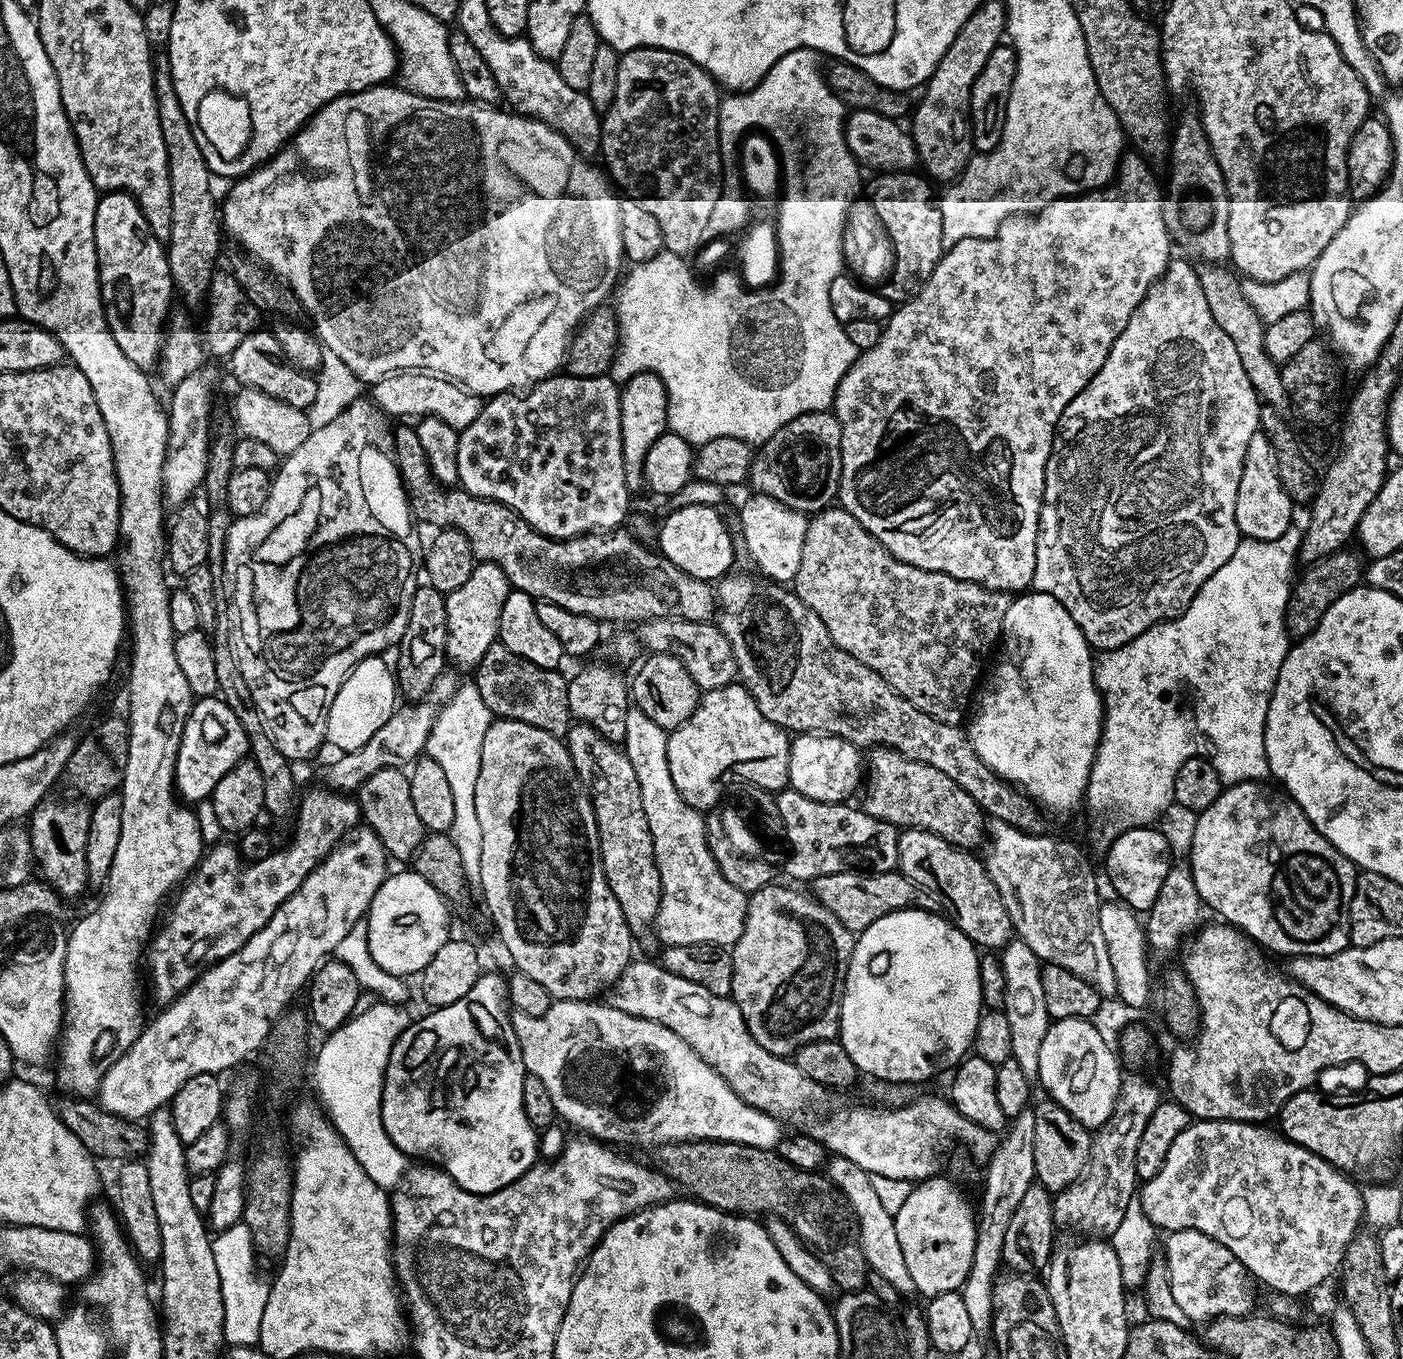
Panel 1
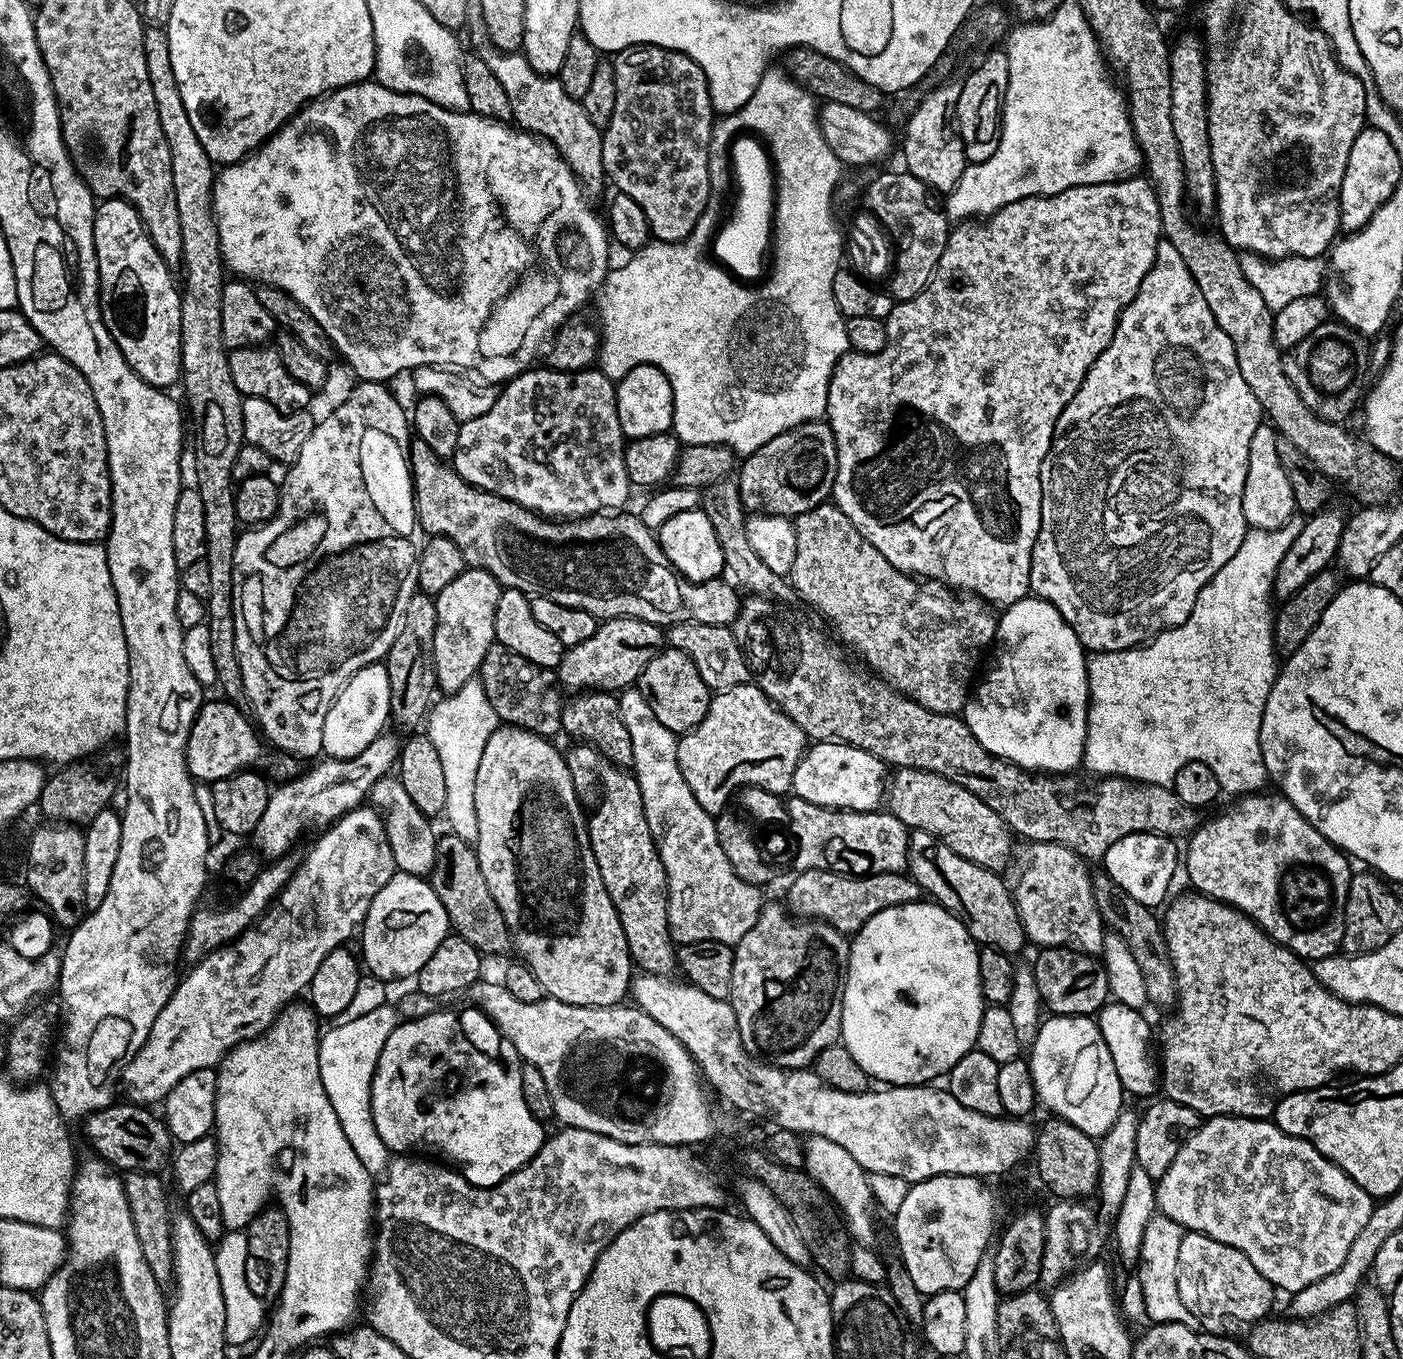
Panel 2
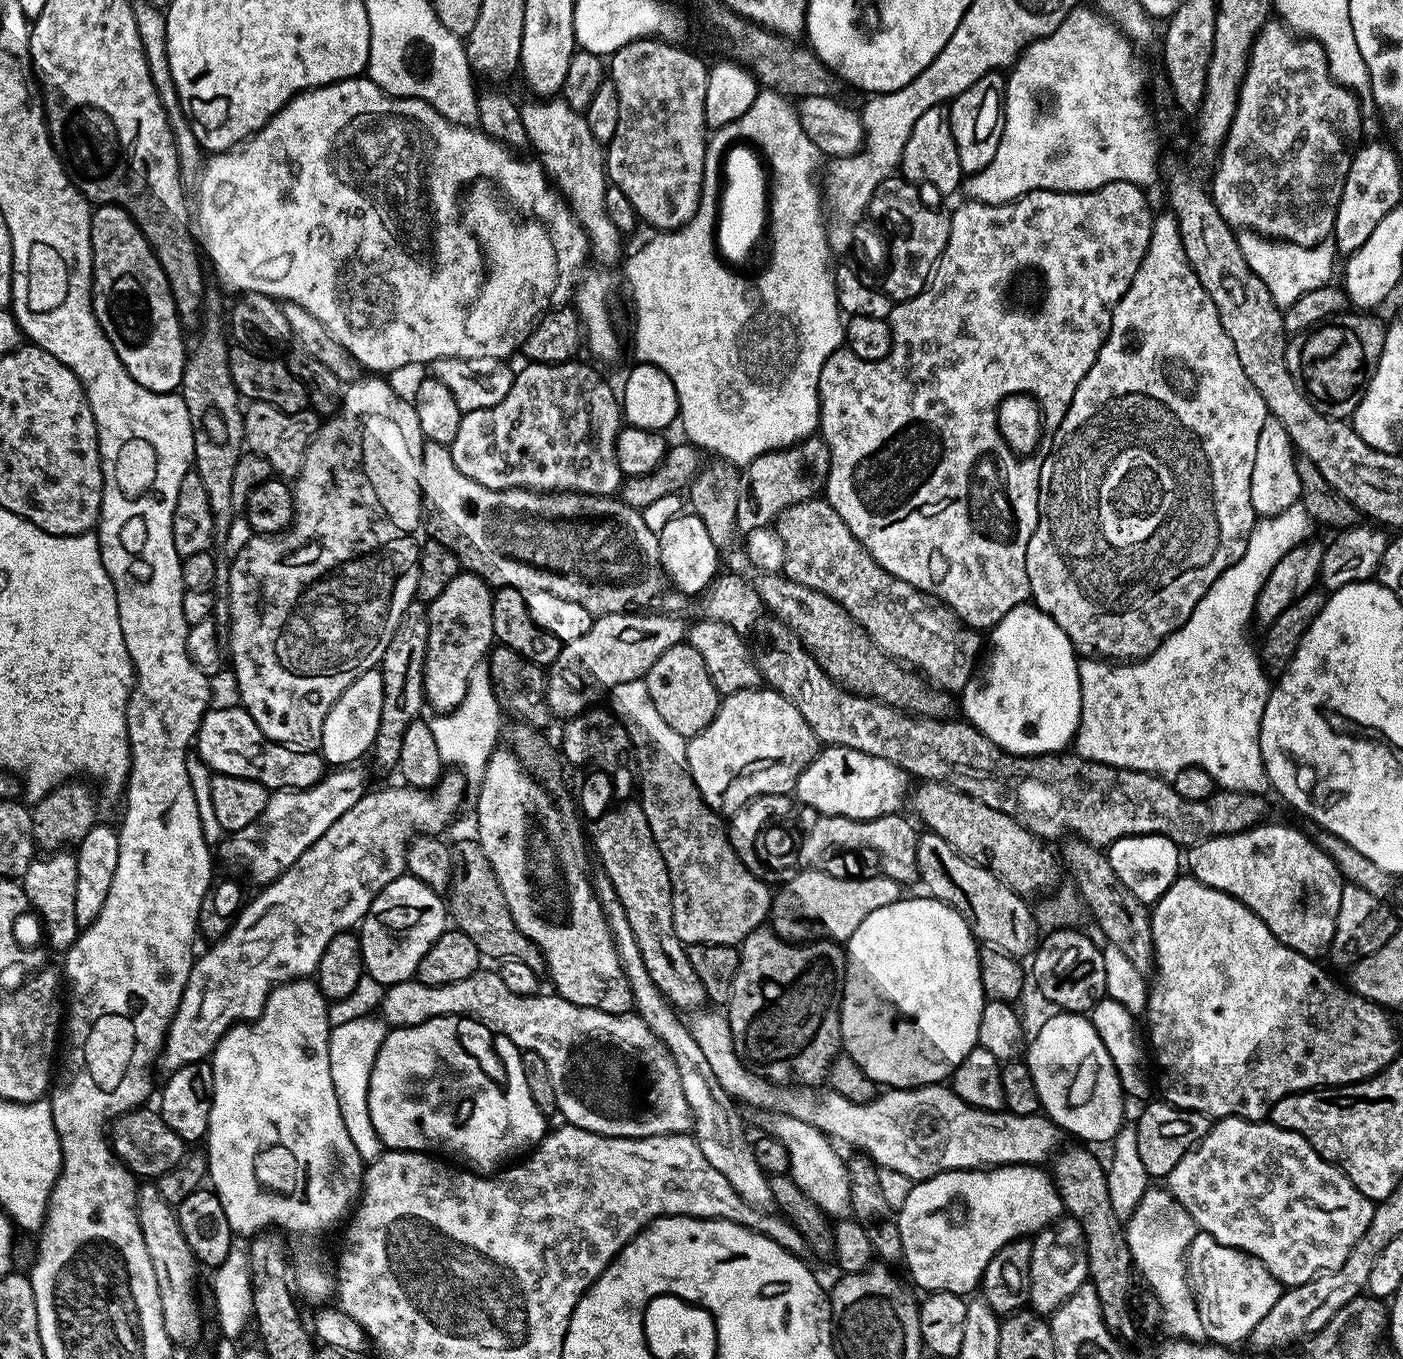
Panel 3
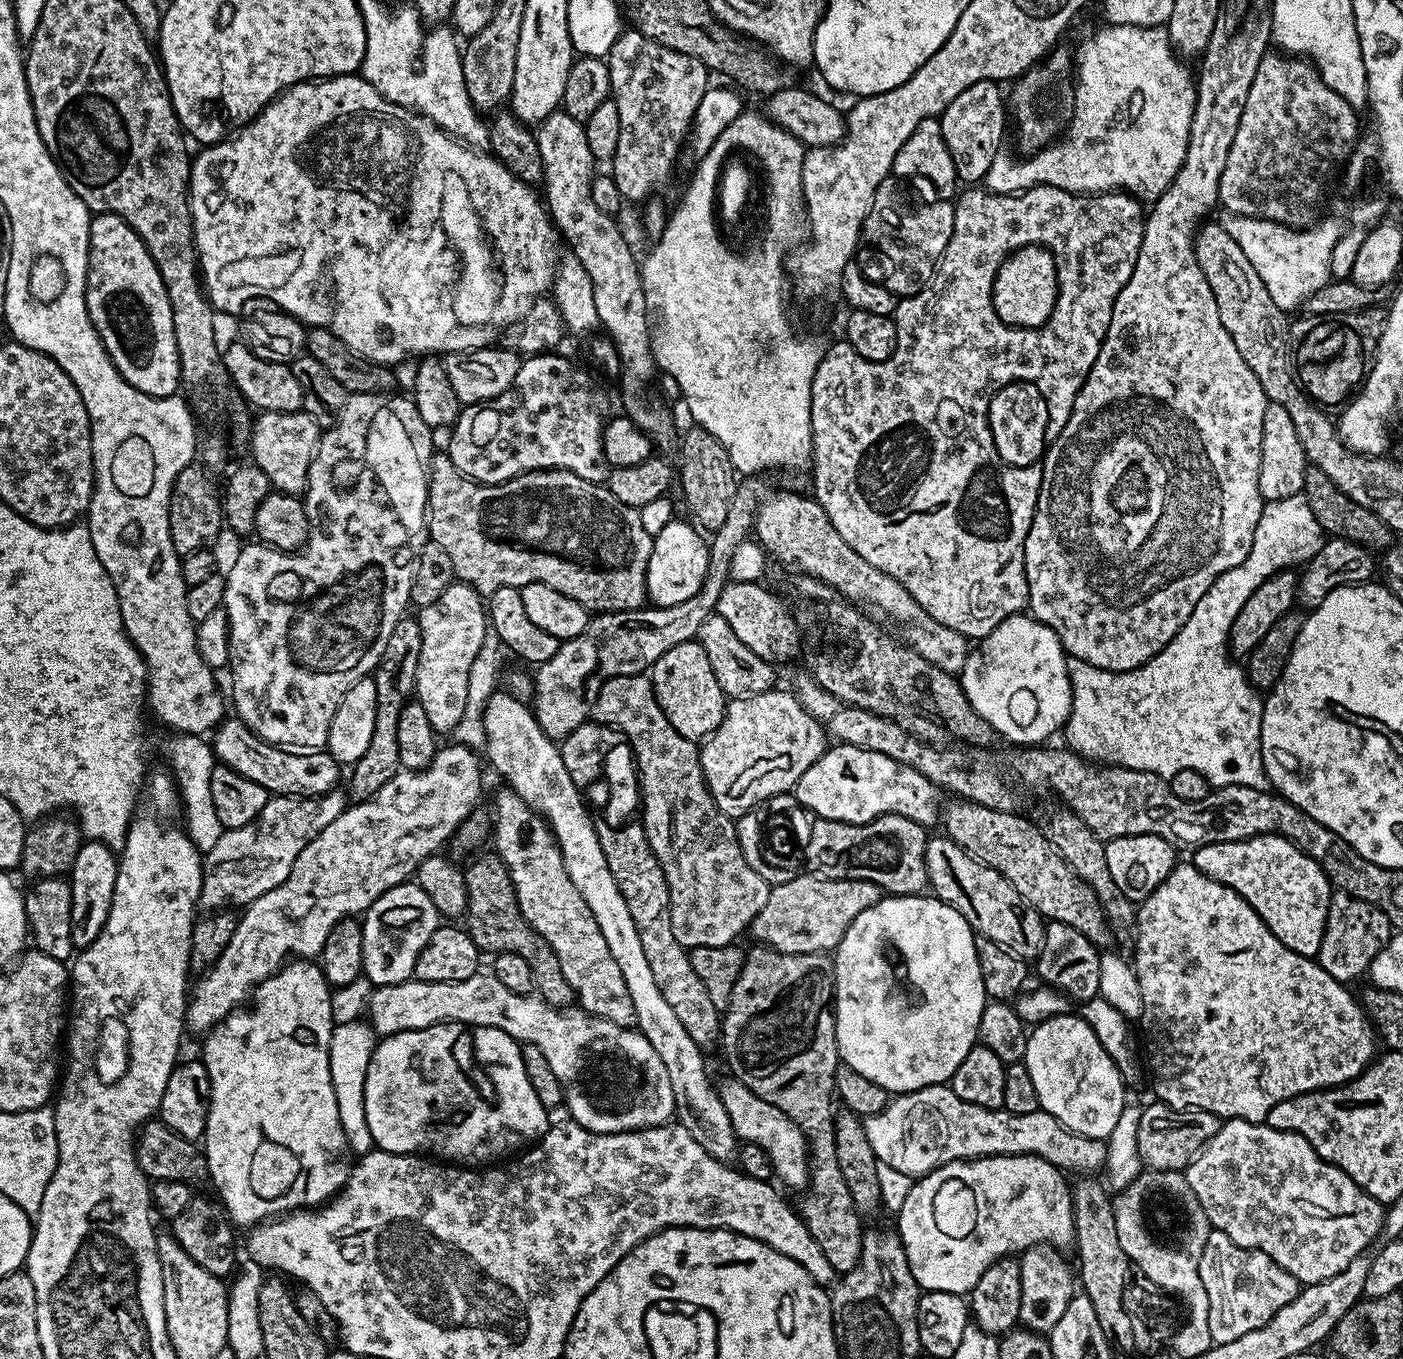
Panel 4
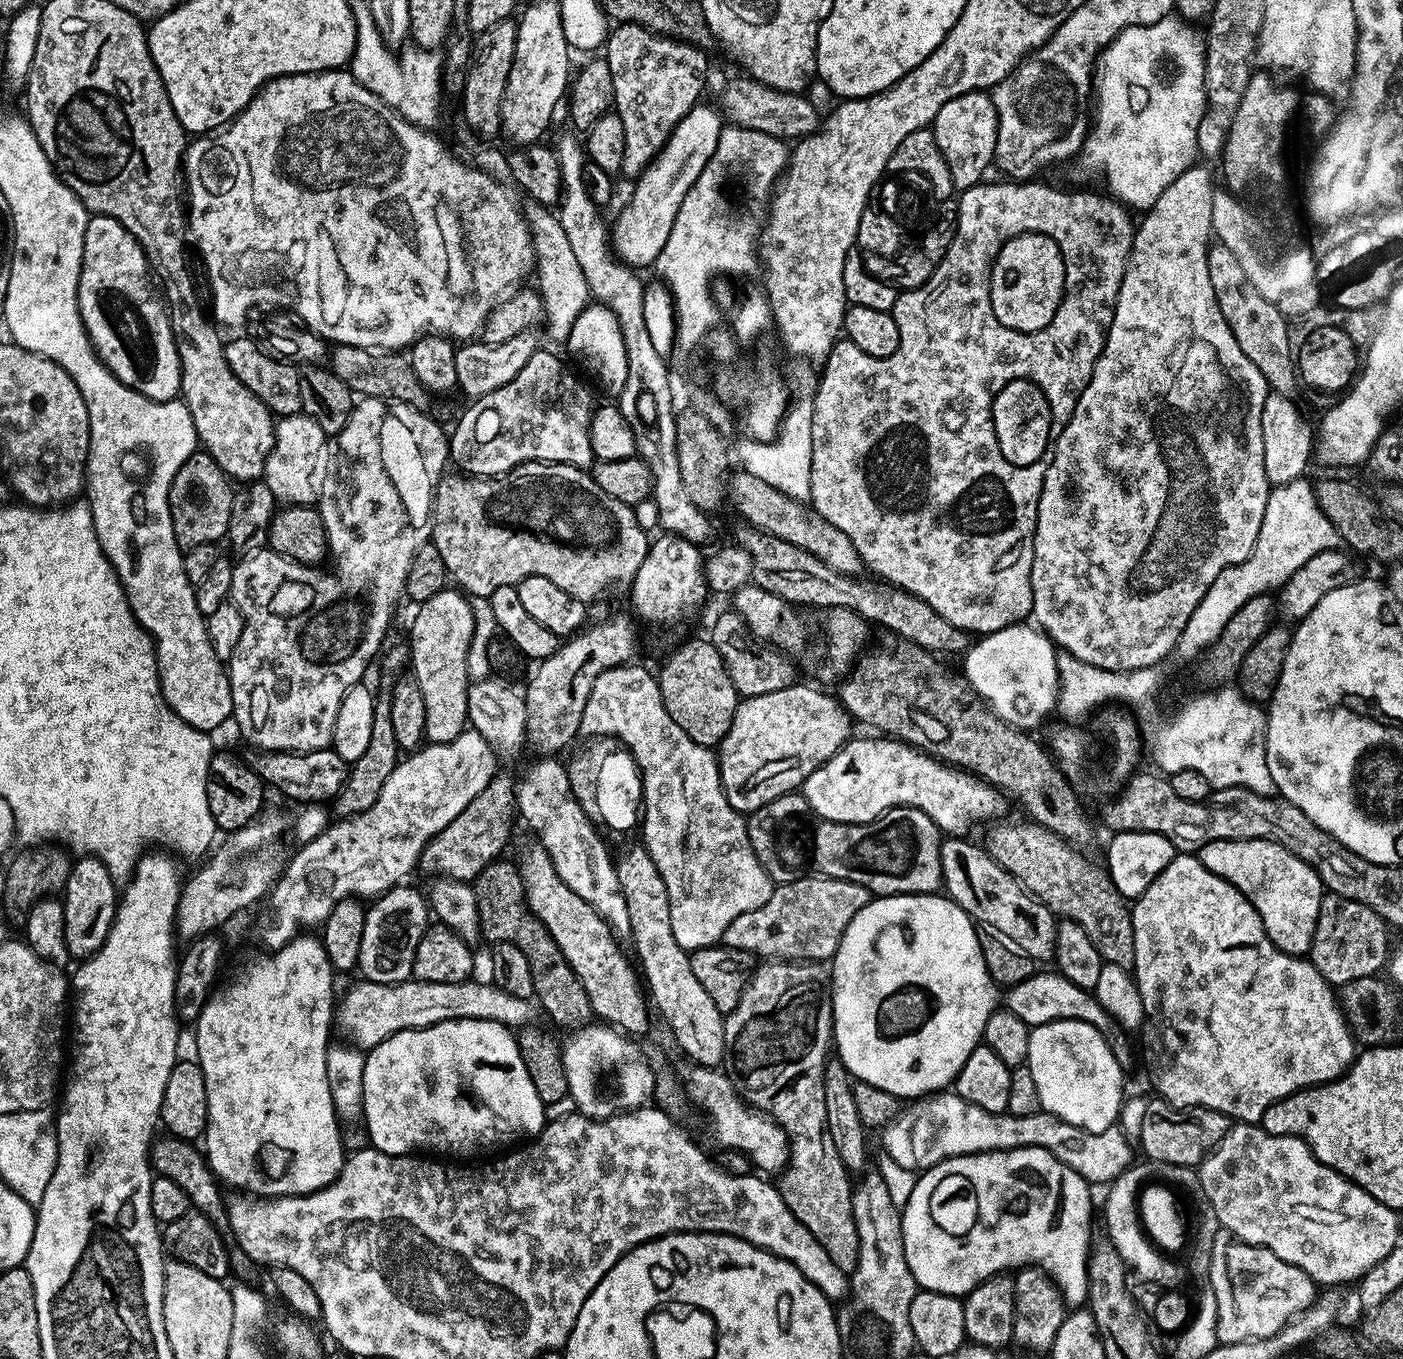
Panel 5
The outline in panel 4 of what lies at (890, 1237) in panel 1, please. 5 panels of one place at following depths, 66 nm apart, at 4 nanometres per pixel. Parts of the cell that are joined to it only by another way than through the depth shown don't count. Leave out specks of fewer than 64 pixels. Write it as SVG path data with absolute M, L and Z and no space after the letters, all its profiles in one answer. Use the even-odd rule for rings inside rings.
M737 1083L735 1087L736 1092L727 1093L726 1103L737 1137L741 1141L746 1140L745 1143L764 1148L773 1173L777 1177L780 1175L790 1187L803 1189L810 1180L810 1147L804 1131L773 1104L767 1104L755 1096L746 1085Z

